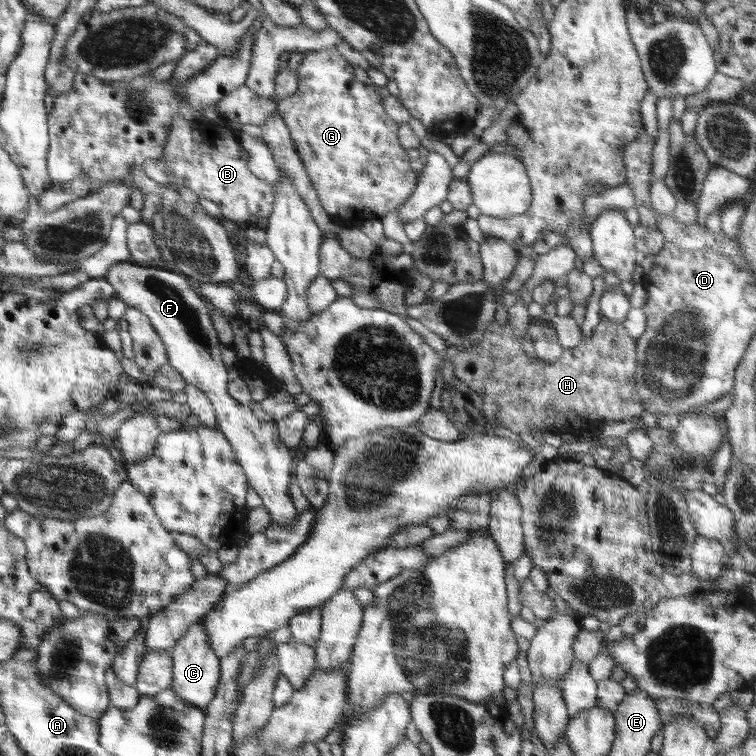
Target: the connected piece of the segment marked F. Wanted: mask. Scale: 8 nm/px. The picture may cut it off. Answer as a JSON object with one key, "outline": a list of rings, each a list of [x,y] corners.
{"outline":[[[131,262],[117,263],[112,267],[108,267],[103,279],[108,280],[108,283],[114,287],[116,297],[120,301],[126,303],[128,307],[140,310],[150,319],[152,327],[156,330],[156,335],[160,337],[160,341],[166,347],[169,365],[178,370],[180,376],[186,382],[197,386],[207,394],[207,398],[216,412],[217,428],[235,450],[237,461],[243,468],[247,483],[263,500],[263,505],[270,513],[271,522],[278,526],[293,524],[297,517],[297,510],[292,504],[289,486],[293,477],[292,472],[295,469],[294,459],[290,455],[290,449],[280,440],[279,428],[276,422],[264,421],[254,416],[248,405],[242,405],[228,394],[227,386],[231,380],[228,379],[227,367],[224,365],[220,354],[222,344],[219,342],[217,332],[208,314],[208,308],[204,304],[203,296],[194,291],[190,280],[180,271],[146,265],[135,266]]]}

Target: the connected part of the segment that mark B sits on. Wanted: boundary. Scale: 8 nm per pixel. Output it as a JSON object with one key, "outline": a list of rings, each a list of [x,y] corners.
{"outline":[[[176,113],[171,118],[167,139],[164,143],[163,158],[166,161],[156,162],[148,159],[141,164],[141,168],[148,178],[155,180],[158,185],[171,186],[172,188],[190,188],[198,194],[199,198],[208,198],[216,202],[220,207],[222,216],[232,220],[237,224],[265,221],[270,216],[275,201],[275,190],[272,184],[268,184],[264,179],[258,178],[249,168],[245,157],[245,148],[238,140],[218,140],[220,134],[214,132],[200,132],[196,130],[192,123],[189,123],[181,113]]]}

